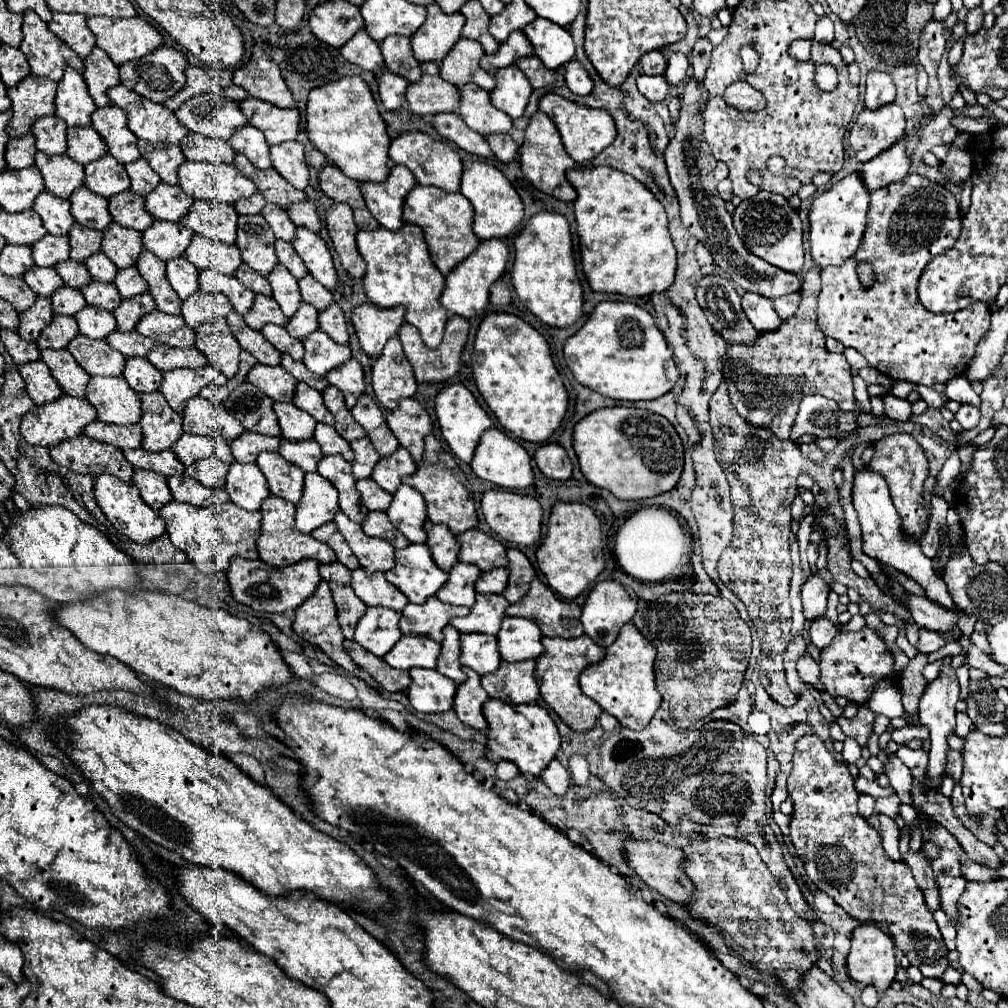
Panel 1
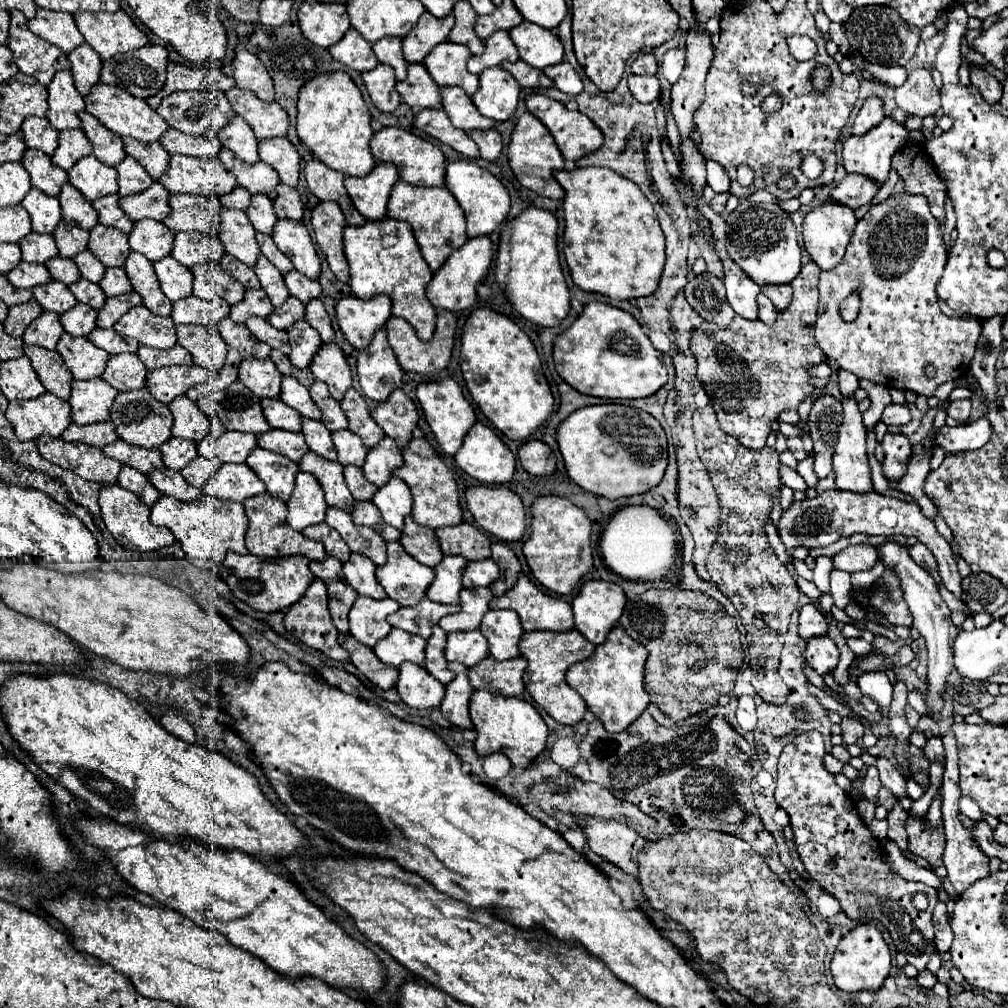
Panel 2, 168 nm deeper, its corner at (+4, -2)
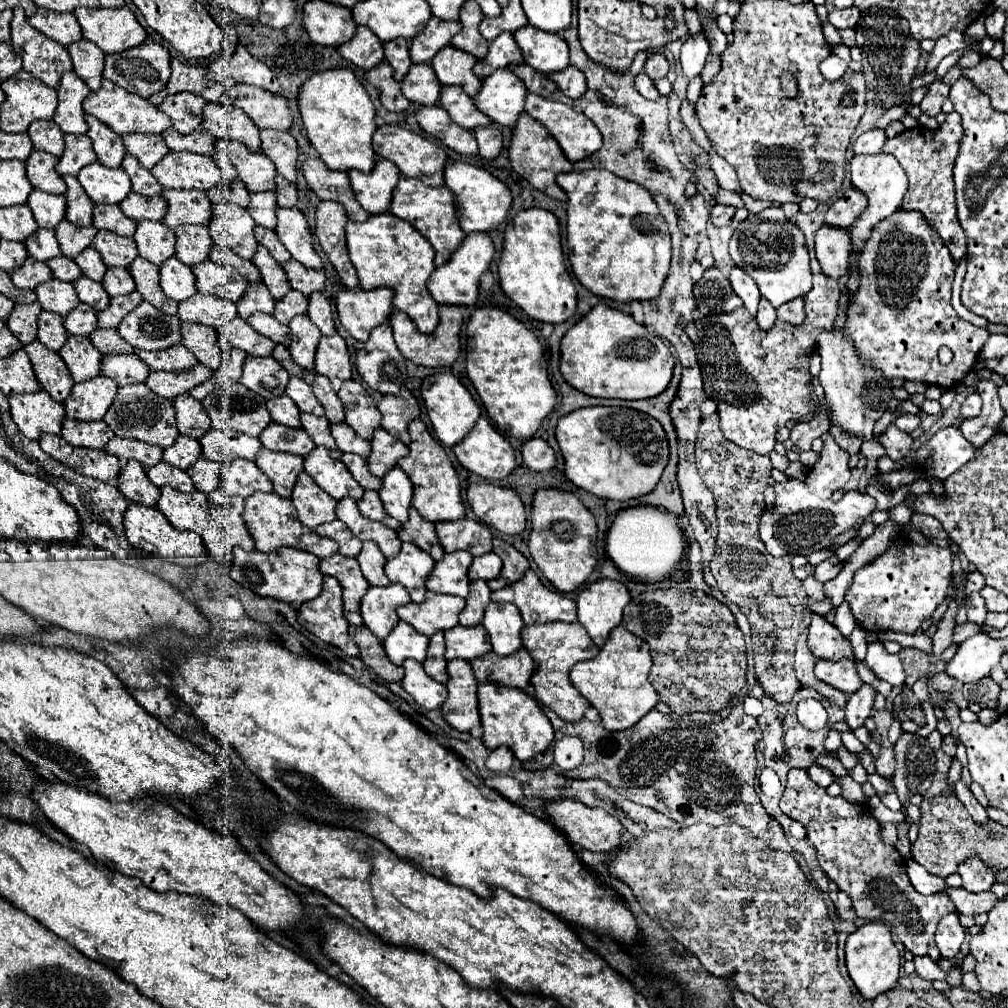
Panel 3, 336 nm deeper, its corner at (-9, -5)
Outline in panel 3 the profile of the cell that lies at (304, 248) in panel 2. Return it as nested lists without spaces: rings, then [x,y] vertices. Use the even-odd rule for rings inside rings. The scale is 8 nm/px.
[[[277,207],[275,213],[277,213],[275,233],[281,239],[281,243],[287,247],[291,257],[303,263],[305,267],[313,267],[321,271],[323,263],[321,263],[321,257],[315,253],[313,237],[309,233],[305,215],[297,207],[289,207],[289,209]]]

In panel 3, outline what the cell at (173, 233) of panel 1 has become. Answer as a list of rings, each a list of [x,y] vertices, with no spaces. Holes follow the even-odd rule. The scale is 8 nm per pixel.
[[[141,221],[133,235],[137,243],[139,257],[161,265],[165,259],[173,257],[175,251],[175,235],[173,229],[167,229],[159,221]]]

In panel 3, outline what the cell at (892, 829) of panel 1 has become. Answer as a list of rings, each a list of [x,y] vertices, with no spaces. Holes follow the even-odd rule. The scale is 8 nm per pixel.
[[[947,889],[947,895],[955,903],[957,911],[963,913],[963,915],[981,915],[981,913],[987,913],[997,903],[997,897],[995,897],[993,891],[967,893],[965,889]]]

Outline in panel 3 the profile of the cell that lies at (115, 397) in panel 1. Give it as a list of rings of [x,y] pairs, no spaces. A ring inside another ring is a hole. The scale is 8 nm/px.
[[[97,375],[89,381],[75,383],[71,395],[63,401],[65,417],[77,421],[99,421],[115,399],[117,383],[109,377]]]

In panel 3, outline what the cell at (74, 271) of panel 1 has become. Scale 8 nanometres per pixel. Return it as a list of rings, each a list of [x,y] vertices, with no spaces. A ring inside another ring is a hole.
[[[63,255],[53,257],[51,261],[47,261],[47,265],[51,267],[51,273],[53,273],[55,279],[73,283],[73,281],[77,281],[77,279],[81,277],[79,265],[77,265],[73,259],[69,259],[69,257],[63,257]]]

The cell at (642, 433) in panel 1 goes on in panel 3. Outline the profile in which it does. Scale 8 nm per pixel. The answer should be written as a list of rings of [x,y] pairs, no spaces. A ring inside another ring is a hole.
[[[583,407],[567,413],[559,419],[555,437],[565,459],[565,477],[601,499],[627,501],[651,493],[669,457],[661,423],[625,407]]]

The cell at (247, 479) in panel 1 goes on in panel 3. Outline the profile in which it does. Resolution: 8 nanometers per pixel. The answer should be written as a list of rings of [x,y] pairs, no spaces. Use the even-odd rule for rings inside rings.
[[[247,459],[231,461],[221,471],[219,485],[229,495],[239,495],[239,497],[249,497],[257,491],[273,493],[271,481],[261,473],[261,469],[253,461],[247,461]]]

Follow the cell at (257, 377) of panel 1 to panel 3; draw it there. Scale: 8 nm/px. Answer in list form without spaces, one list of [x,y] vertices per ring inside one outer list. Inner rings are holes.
[[[247,355],[243,363],[243,375],[239,379],[241,385],[259,393],[265,399],[283,395],[287,381],[289,373],[271,355],[269,357]]]

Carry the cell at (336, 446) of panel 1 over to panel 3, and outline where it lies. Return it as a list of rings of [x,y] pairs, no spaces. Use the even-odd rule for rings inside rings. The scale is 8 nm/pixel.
[[[301,413],[301,427],[313,439],[315,445],[323,445],[333,459],[339,459],[341,451],[337,451],[335,439],[331,437],[331,431],[329,431],[329,421],[325,417],[315,417],[315,415],[309,415],[309,413]]]

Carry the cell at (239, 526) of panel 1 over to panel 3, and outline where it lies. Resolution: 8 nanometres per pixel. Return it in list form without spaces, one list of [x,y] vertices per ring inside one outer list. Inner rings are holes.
[[[169,485],[161,487],[159,491],[161,491],[161,497],[157,501],[157,509],[179,531],[189,529],[189,531],[199,533],[205,547],[207,547],[207,555],[211,559],[215,559],[217,563],[231,563],[233,561],[233,547],[237,547],[237,545],[241,545],[247,551],[251,551],[255,547],[253,537],[249,535],[249,531],[241,519],[241,511],[243,511],[241,497],[225,495],[221,489],[215,489],[211,493],[201,493],[201,491],[181,493]]]

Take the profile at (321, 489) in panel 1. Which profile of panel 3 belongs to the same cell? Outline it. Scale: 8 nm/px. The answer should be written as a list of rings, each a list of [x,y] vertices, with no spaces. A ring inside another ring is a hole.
[[[305,471],[297,477],[291,499],[299,521],[311,529],[335,519],[337,501],[321,487],[317,487],[317,483],[313,483],[313,479]]]

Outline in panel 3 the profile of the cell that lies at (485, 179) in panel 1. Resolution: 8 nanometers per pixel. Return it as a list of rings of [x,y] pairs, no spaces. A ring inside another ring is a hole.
[[[453,161],[445,167],[445,185],[453,191],[457,203],[457,221],[465,233],[491,231],[495,229],[509,213],[511,193],[505,183],[487,173],[481,167],[475,167],[465,161]]]

